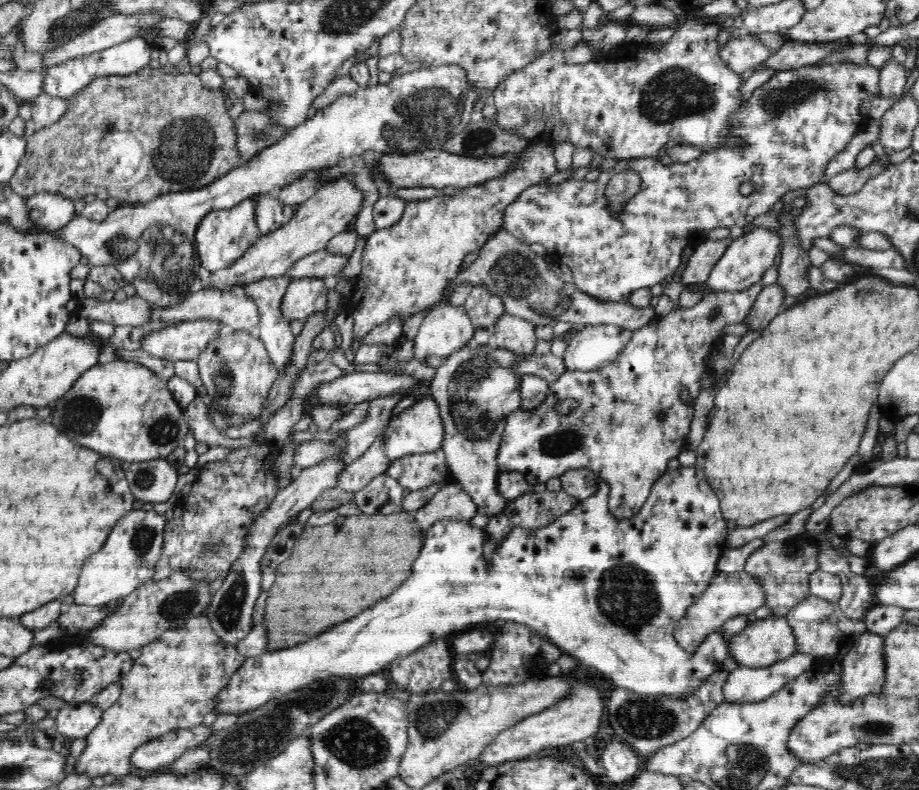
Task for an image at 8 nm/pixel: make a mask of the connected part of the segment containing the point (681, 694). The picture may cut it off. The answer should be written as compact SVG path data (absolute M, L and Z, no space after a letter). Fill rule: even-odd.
M674 464L670 469L666 470L654 482L649 498L643 503L638 514L630 518L620 519L613 515L608 506L610 486L601 480L597 486L597 494L580 501L576 504L576 508L572 508L564 516L556 518L550 526L536 528L536 530L524 530L519 526L514 526L510 530L510 534L496 546L496 550L491 555L486 555L483 552L483 546L487 543L487 534L483 528L472 527L470 521L464 522L463 520L440 520L440 522L436 522L424 534L423 547L413 564L410 576L388 598L380 600L380 602L374 602L369 609L357 614L348 622L341 622L331 626L330 630L324 630L318 635L312 636L312 639L309 641L301 642L287 649L278 649L264 652L255 657L246 657L246 660L234 671L226 686L223 686L223 689L217 692L216 697L218 698L216 698L216 706L214 706L215 711L219 712L219 714L242 715L247 711L263 706L270 700L278 700L284 694L289 694L293 690L301 689L310 684L319 684L332 675L357 678L385 672L389 662L395 661L396 658L401 656L412 654L426 643L432 642L437 638L445 638L452 632L468 632L475 624L492 622L494 620L505 620L530 627L550 643L555 644L564 654L576 657L582 665L582 669L588 672L596 671L602 677L610 678L610 682L613 682L614 687L631 690L642 697L666 697L674 700L685 700L691 696L692 692L698 690L698 686L708 676L722 670L723 662L727 655L727 645L720 632L707 634L699 644L699 647L692 653L692 651L682 649L678 644L674 636L674 630L680 624L680 620L686 616L686 610L708 588L710 581L717 574L717 565L725 549L724 539L731 525L722 516L719 499L712 491L703 470L695 466L684 468L684 466Z

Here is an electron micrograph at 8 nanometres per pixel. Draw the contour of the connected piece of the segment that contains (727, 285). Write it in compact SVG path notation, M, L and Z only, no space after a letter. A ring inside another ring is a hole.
M755 227L750 234L736 237L715 262L706 280L706 286L720 292L742 292L750 288L761 280L768 268L774 266L774 258L781 251L779 244L780 238L776 232L761 227Z

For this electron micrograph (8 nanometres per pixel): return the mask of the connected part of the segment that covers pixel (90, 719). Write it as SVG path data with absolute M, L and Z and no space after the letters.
M90 703L65 705L59 710L55 729L68 738L86 738L101 721L102 709Z

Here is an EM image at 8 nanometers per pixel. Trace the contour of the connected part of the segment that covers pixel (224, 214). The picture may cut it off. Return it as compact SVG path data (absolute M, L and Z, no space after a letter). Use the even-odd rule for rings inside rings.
M259 197L246 198L232 208L208 212L202 218L194 235L193 248L196 249L200 266L211 273L232 266L252 243L260 236L255 219L255 204Z

